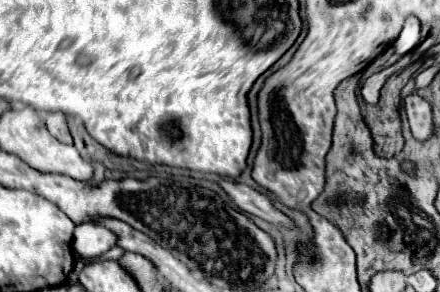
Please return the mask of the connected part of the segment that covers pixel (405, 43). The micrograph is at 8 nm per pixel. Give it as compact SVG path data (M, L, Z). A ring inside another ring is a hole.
M407 16L405 26L403 26L399 38L393 42L395 52L403 56L403 54L415 50L417 44L419 44L419 36L421 36L419 32L421 32L421 22L419 22L415 16Z

